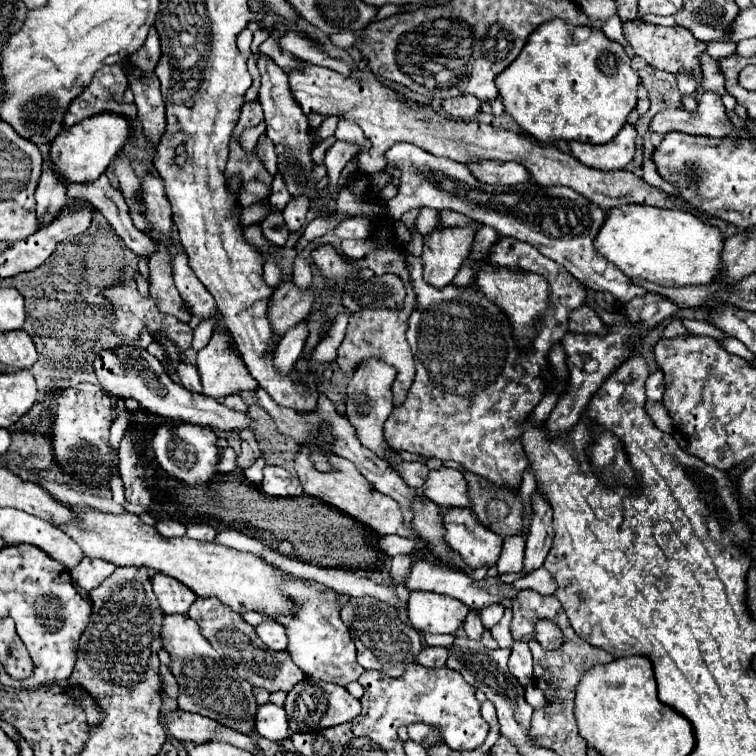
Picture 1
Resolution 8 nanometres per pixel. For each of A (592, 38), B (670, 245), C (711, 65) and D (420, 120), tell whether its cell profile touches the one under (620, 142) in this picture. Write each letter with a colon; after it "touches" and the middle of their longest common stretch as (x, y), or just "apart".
A: touches (599, 144)
B: apart
C: apart
D: touches (594, 167)

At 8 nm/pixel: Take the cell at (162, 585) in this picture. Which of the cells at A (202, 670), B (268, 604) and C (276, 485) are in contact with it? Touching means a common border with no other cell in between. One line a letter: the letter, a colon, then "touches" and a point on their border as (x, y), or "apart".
A: touches (175, 612)
B: touches (179, 581)
C: apart

